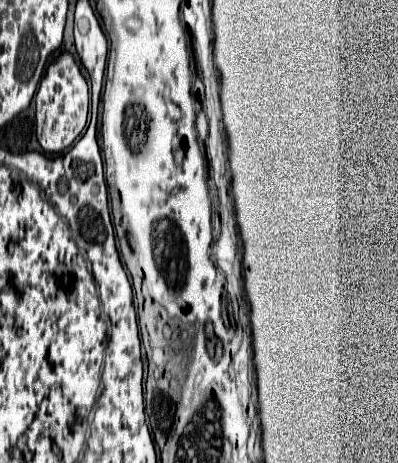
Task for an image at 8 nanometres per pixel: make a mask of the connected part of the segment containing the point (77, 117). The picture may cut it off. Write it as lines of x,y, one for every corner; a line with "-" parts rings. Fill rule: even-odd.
62,51
46,69
46,75
40,81
36,91
35,123
38,143
46,153
62,153
68,149
84,131
88,119
88,103
90,103
90,89
86,77
80,71
80,63
68,51

